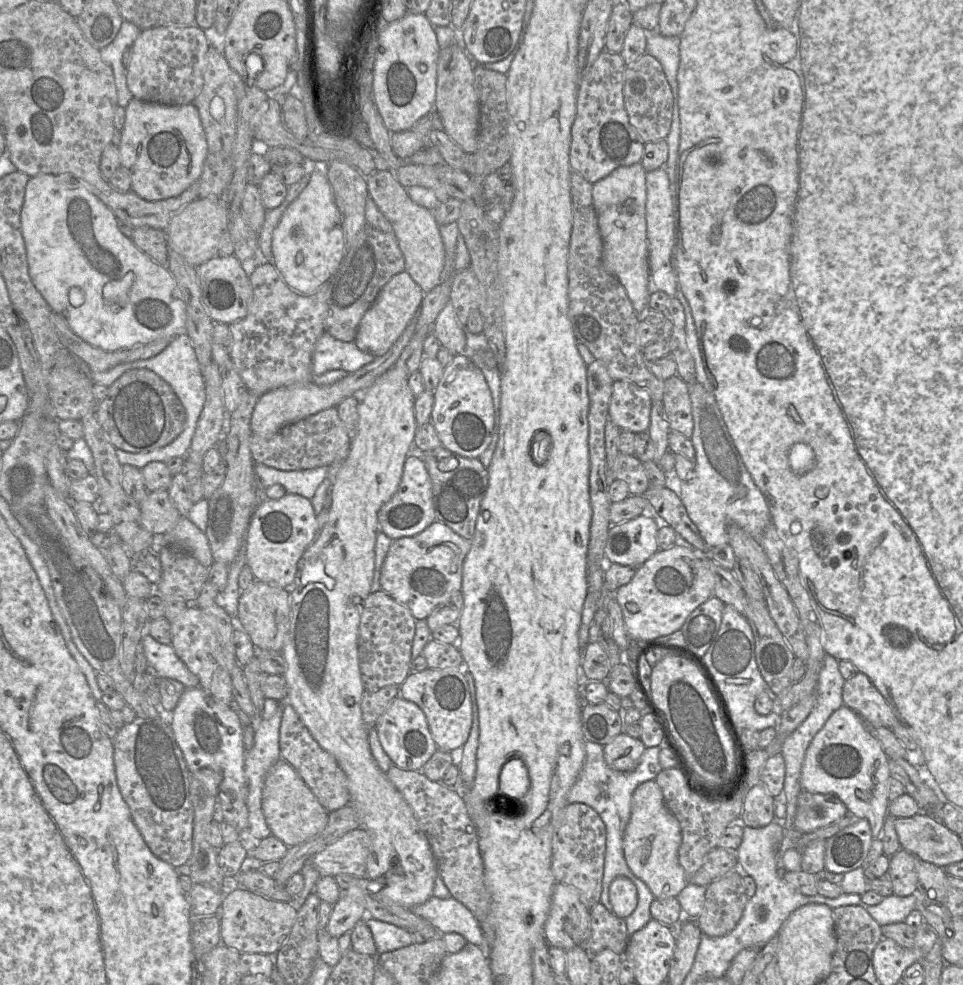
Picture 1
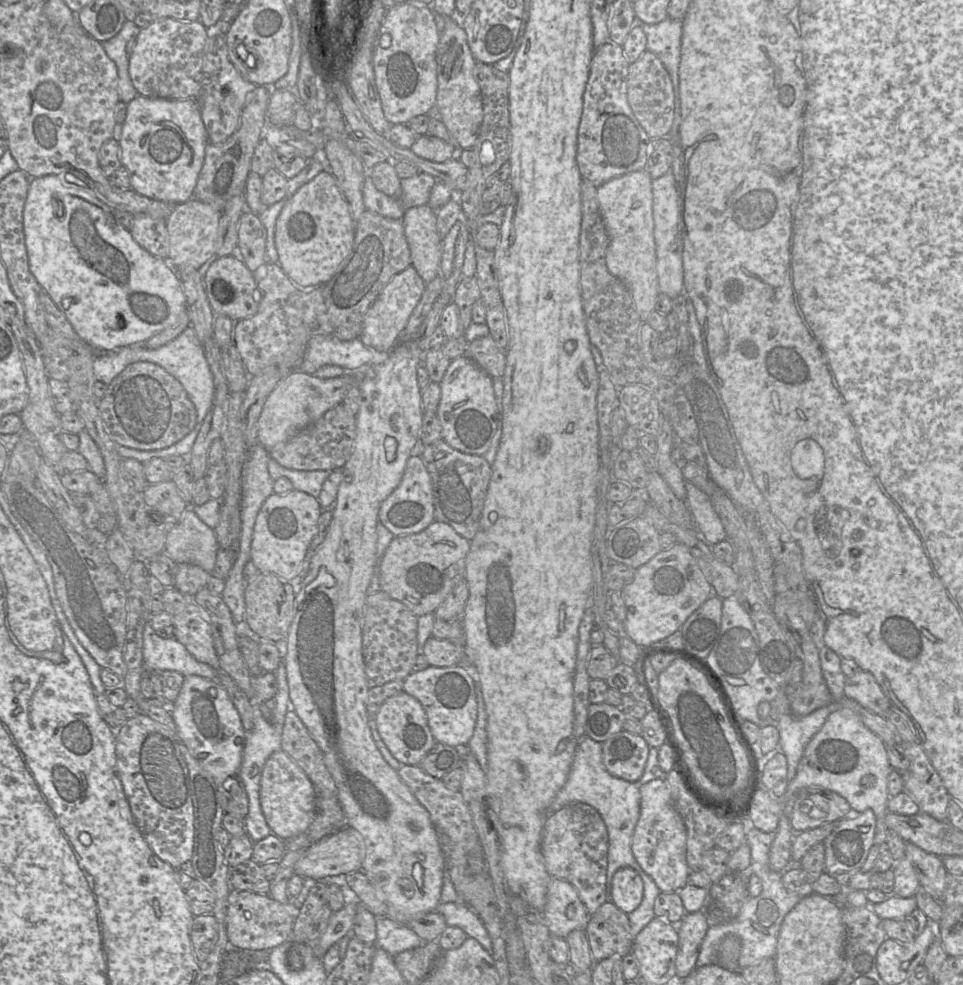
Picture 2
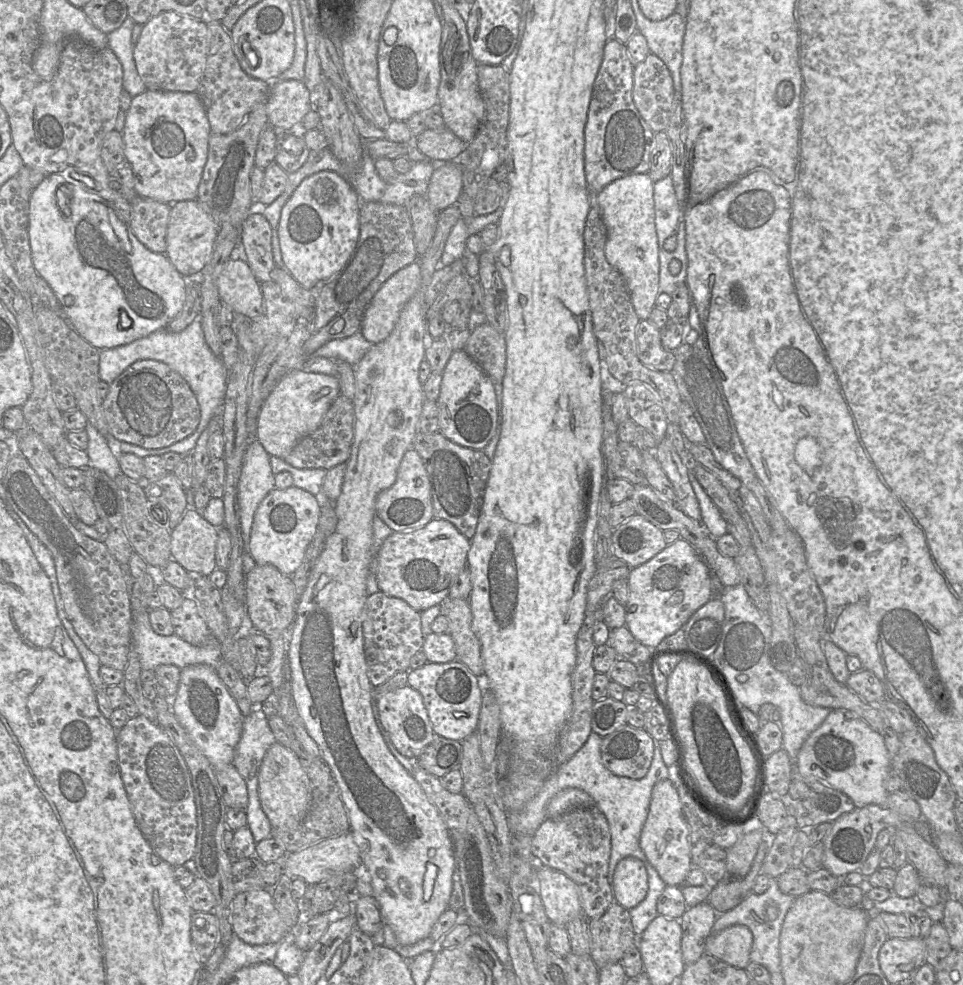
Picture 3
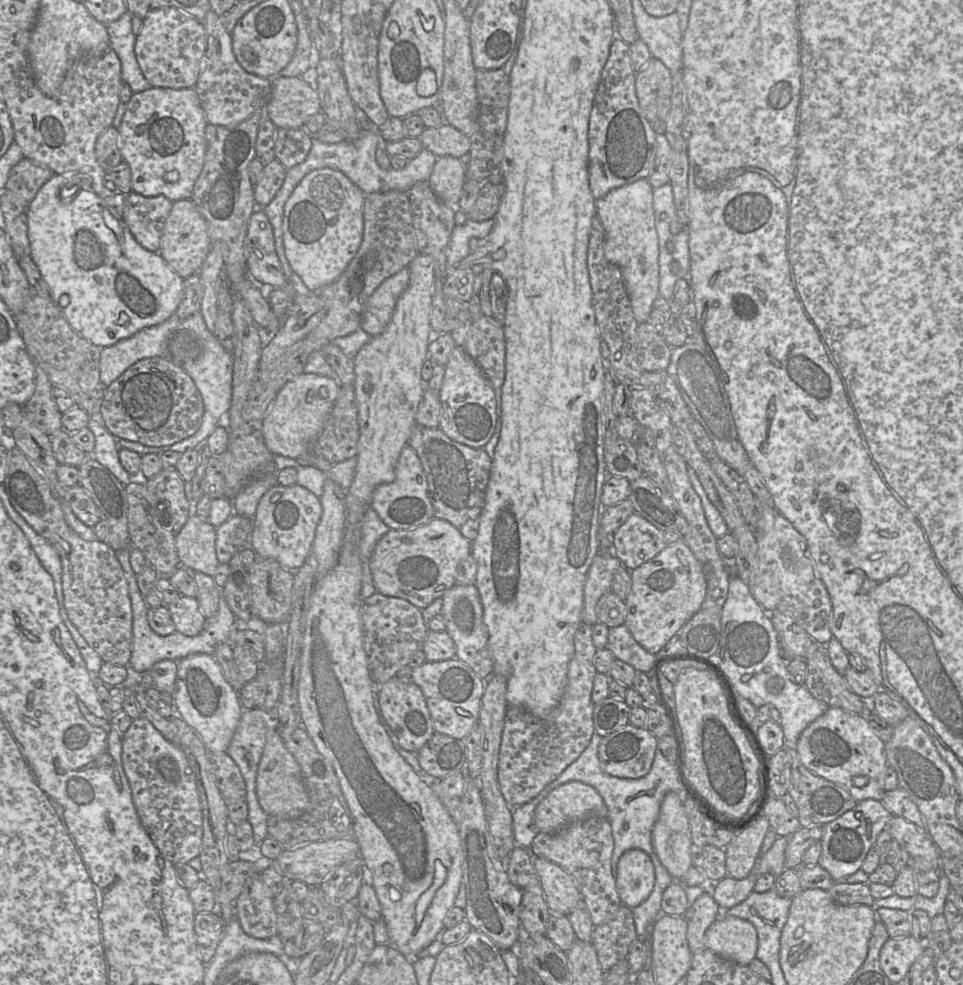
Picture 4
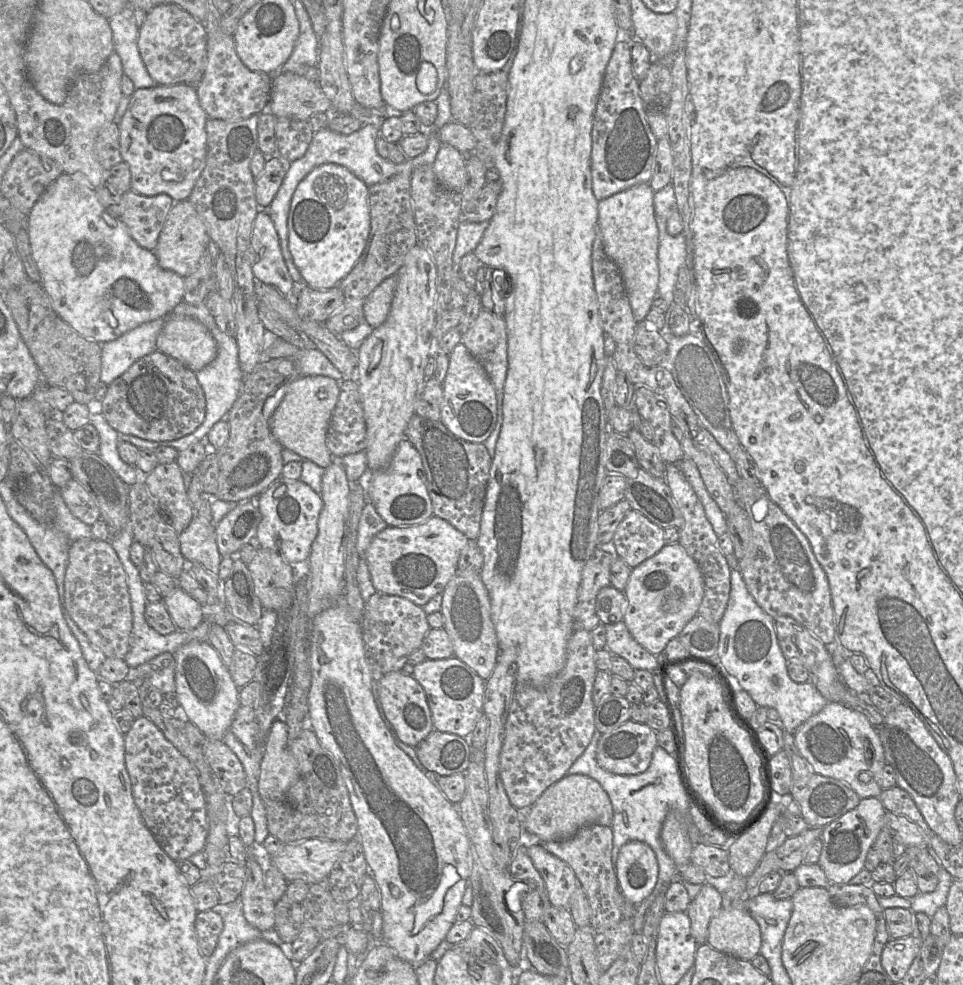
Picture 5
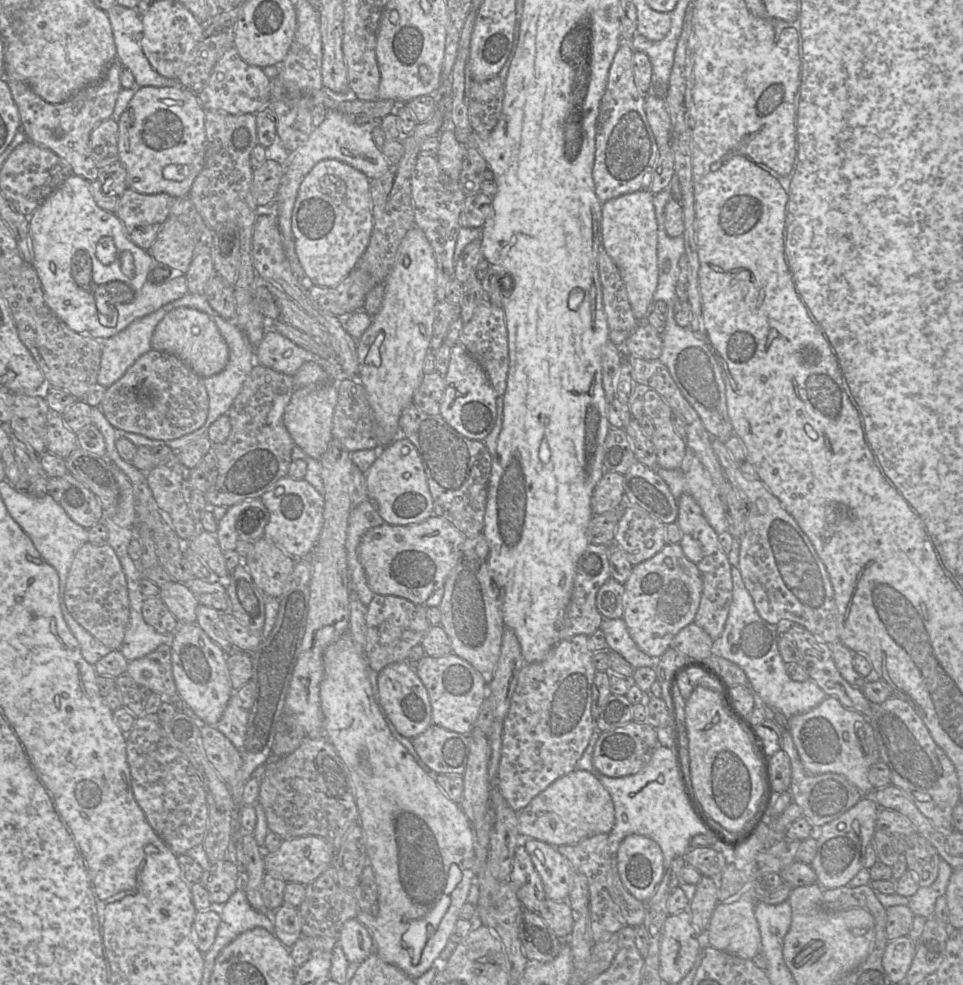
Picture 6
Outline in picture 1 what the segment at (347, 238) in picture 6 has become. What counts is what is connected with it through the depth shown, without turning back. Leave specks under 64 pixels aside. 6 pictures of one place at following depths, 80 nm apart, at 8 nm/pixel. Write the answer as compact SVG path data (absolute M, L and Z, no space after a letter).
M313 170L308 185L286 208L272 232L272 263L297 294L312 295L338 269L346 244L341 216L325 172Z

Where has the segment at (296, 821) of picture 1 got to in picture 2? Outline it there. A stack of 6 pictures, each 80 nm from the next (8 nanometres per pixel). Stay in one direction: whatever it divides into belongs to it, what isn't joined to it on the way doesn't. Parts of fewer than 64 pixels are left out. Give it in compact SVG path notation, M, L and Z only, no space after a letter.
M282 749L266 760L260 780L260 804L272 834L283 841L303 833L316 813L316 793L303 770Z

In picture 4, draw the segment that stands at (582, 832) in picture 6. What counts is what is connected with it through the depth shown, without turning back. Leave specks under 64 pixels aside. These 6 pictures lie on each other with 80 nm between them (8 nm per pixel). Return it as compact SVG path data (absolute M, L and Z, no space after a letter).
M569 781L551 790L537 805L534 825L538 832L556 833L585 817L607 816L608 808L595 788Z

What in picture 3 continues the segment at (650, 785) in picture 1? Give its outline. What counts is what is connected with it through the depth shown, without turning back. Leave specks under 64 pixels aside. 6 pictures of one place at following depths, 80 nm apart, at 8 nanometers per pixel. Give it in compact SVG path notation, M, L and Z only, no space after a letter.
M669 779L658 781L652 789L649 811L641 831L639 844L647 861L655 868L667 886L686 885L686 877L693 867L689 826L682 812L677 789Z

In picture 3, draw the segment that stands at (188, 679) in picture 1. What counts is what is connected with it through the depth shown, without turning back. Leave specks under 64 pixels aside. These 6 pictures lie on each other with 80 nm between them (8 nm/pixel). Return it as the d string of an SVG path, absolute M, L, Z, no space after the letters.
M149 611L136 612L132 619L131 648L138 654L142 670L154 670L159 665L166 664L177 666L180 669L189 665L205 664L217 669L222 661L221 646L217 641L212 639L202 646L194 646L175 634L170 636L159 635L153 631L150 625Z

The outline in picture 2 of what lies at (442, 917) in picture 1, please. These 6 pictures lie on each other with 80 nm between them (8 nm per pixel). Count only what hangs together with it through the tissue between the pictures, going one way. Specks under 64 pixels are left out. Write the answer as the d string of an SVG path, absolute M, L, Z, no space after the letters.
M461 902L440 903L436 910L441 914L447 926L461 928L468 937L477 940L480 945L491 954L492 942L482 921L466 904Z

